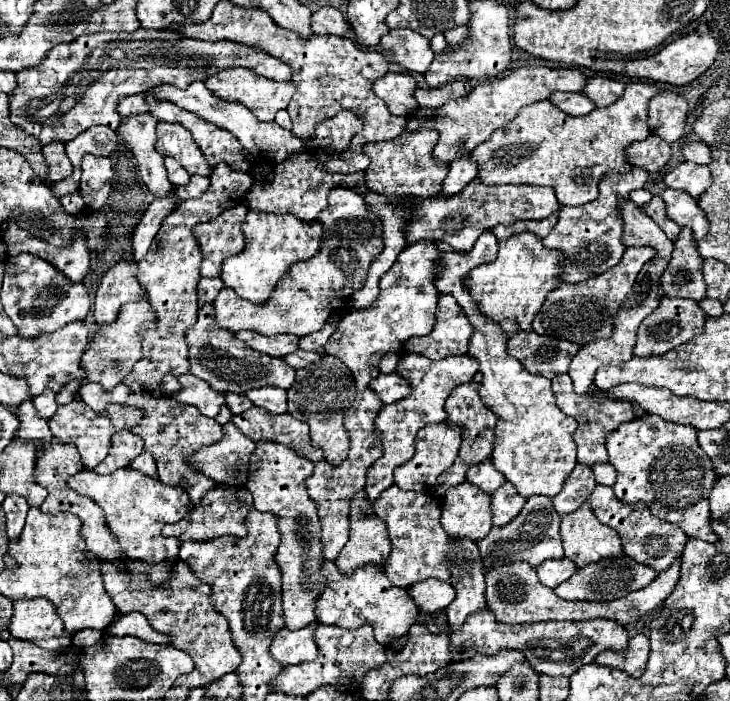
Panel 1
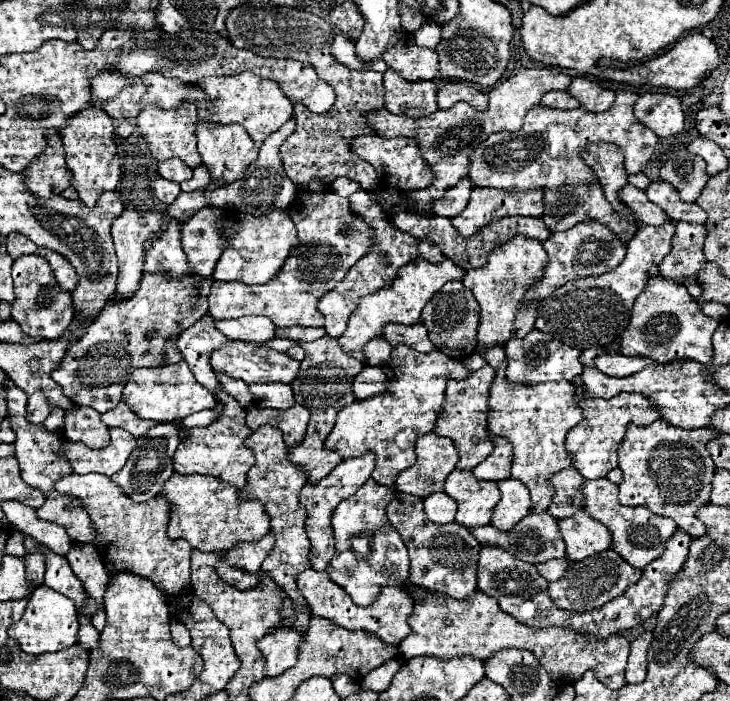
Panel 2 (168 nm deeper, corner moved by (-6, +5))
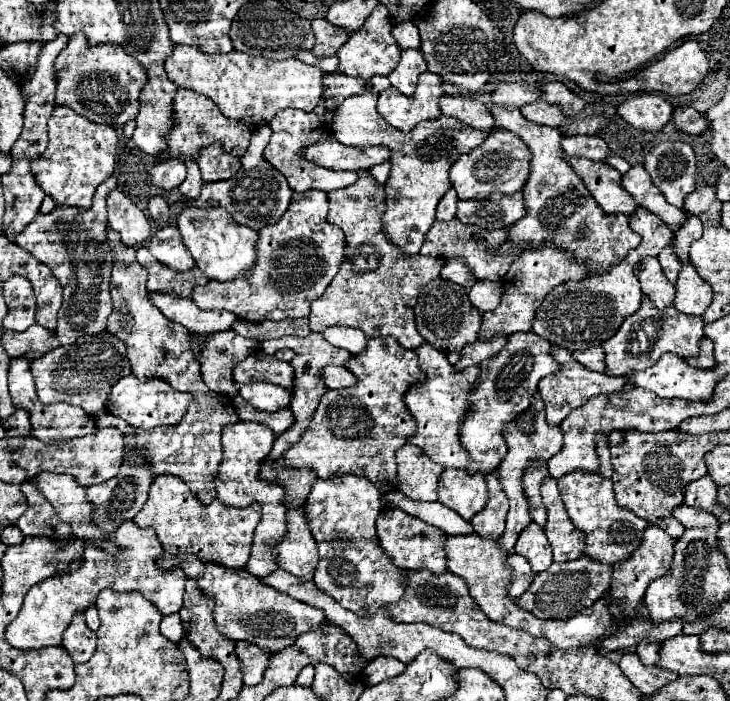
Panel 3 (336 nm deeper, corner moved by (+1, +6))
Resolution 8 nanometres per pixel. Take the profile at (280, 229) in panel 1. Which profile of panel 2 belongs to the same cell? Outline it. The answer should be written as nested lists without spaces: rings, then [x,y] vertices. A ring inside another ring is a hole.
[[[239,211],[229,213],[226,225],[222,227],[224,239],[228,239],[228,247],[222,251],[212,277],[216,281],[242,281],[246,285],[262,285],[268,283],[286,261],[286,255],[298,243],[296,227],[288,217],[288,211],[272,211],[262,217],[244,215]]]

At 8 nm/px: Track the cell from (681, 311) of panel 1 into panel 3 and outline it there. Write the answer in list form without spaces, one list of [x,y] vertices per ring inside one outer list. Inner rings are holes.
[[[643,296],[641,308],[637,310],[637,314],[631,314],[629,318],[625,318],[617,334],[609,338],[605,344],[601,344],[605,350],[605,364],[607,364],[605,374],[629,376],[635,370],[647,370],[665,352],[675,352],[675,354],[681,354],[683,358],[697,356],[703,340],[703,328],[705,328],[705,322],[701,316],[681,314],[675,310],[673,304],[669,304],[665,310],[659,310],[649,300],[649,296]]]

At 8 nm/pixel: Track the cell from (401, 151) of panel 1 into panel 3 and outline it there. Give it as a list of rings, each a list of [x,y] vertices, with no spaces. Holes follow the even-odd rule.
[[[335,136],[321,140],[317,146],[309,146],[305,156],[319,166],[331,170],[371,170],[377,164],[389,160],[387,146],[367,146],[367,148],[351,148],[337,142]]]

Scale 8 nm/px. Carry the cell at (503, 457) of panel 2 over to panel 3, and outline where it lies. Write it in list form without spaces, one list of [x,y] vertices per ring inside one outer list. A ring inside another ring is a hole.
[[[517,332],[511,334],[505,348],[497,352],[489,362],[481,364],[481,374],[477,378],[477,386],[473,388],[469,402],[473,410],[465,416],[461,426],[461,442],[471,454],[471,464],[467,468],[469,474],[491,474],[497,468],[497,462],[505,458],[505,438],[501,438],[501,426],[513,418],[513,414],[521,414],[529,406],[529,394],[537,390],[541,378],[555,374],[561,370],[561,364],[551,354],[551,344],[545,338],[539,338],[535,332]]]

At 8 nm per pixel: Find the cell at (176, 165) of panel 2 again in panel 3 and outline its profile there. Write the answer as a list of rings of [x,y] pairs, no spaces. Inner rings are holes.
[[[169,158],[169,160],[159,160],[151,168],[151,182],[163,190],[171,190],[179,186],[185,180],[185,164],[183,160]]]

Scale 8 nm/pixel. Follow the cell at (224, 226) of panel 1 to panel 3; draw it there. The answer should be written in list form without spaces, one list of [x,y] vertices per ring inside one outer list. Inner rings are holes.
[[[169,224],[169,226],[155,230],[155,234],[149,240],[149,250],[159,262],[163,262],[175,272],[195,268],[195,260],[193,256],[189,256],[189,250],[185,250],[177,224]]]

